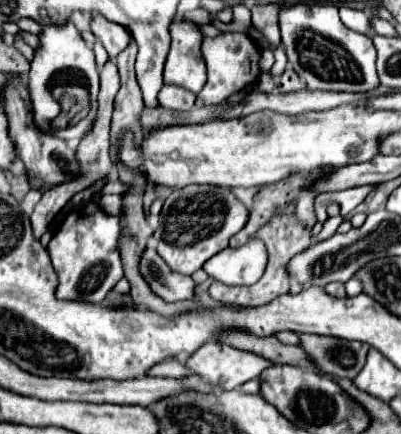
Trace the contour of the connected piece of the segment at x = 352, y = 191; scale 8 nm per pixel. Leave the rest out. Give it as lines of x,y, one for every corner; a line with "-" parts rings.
366,184
366,186
354,186
354,188
346,188
340,192
324,192
316,198
316,214
318,220
324,222
328,218
326,208
330,204
338,204
340,206
340,216
348,216
358,204
362,204
366,200
366,196
376,188
376,184

